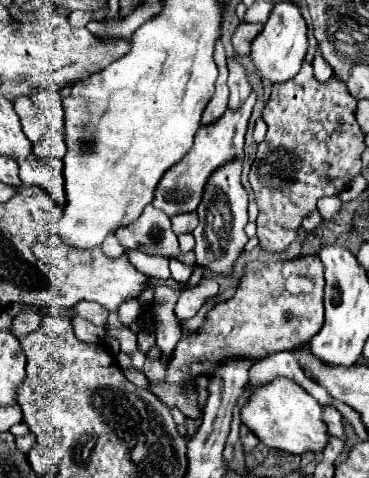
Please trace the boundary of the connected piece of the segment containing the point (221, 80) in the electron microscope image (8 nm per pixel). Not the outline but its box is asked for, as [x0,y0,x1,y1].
[201,37,229,125]

